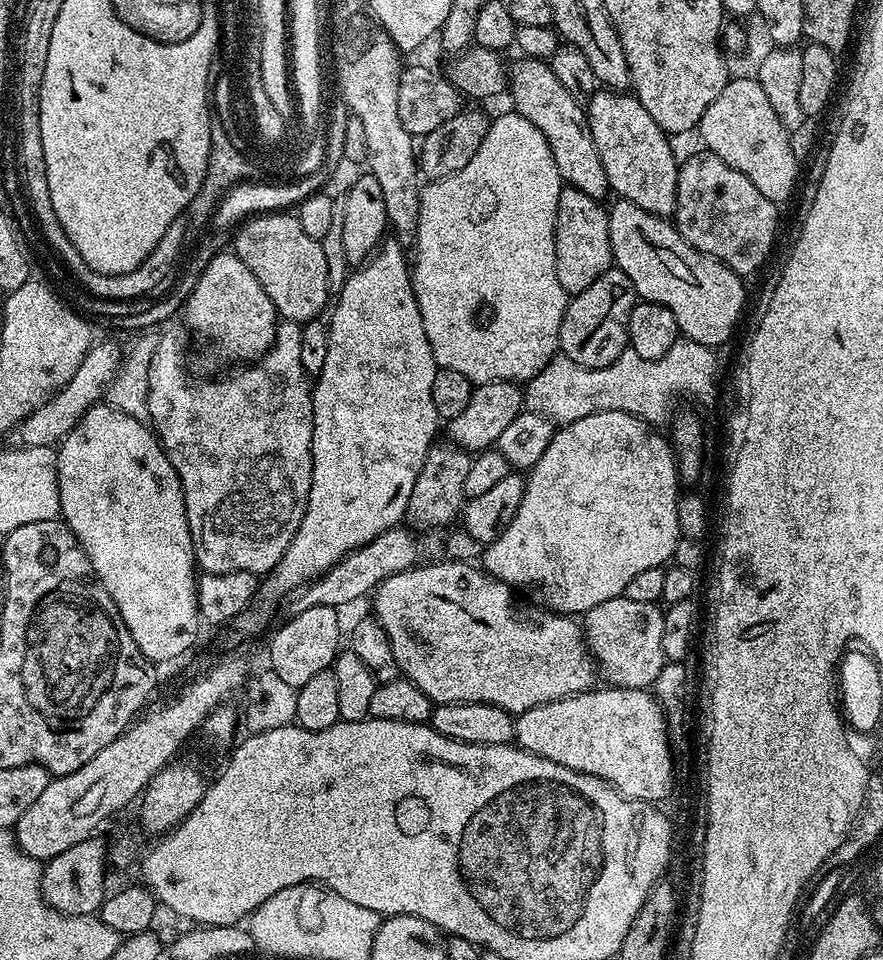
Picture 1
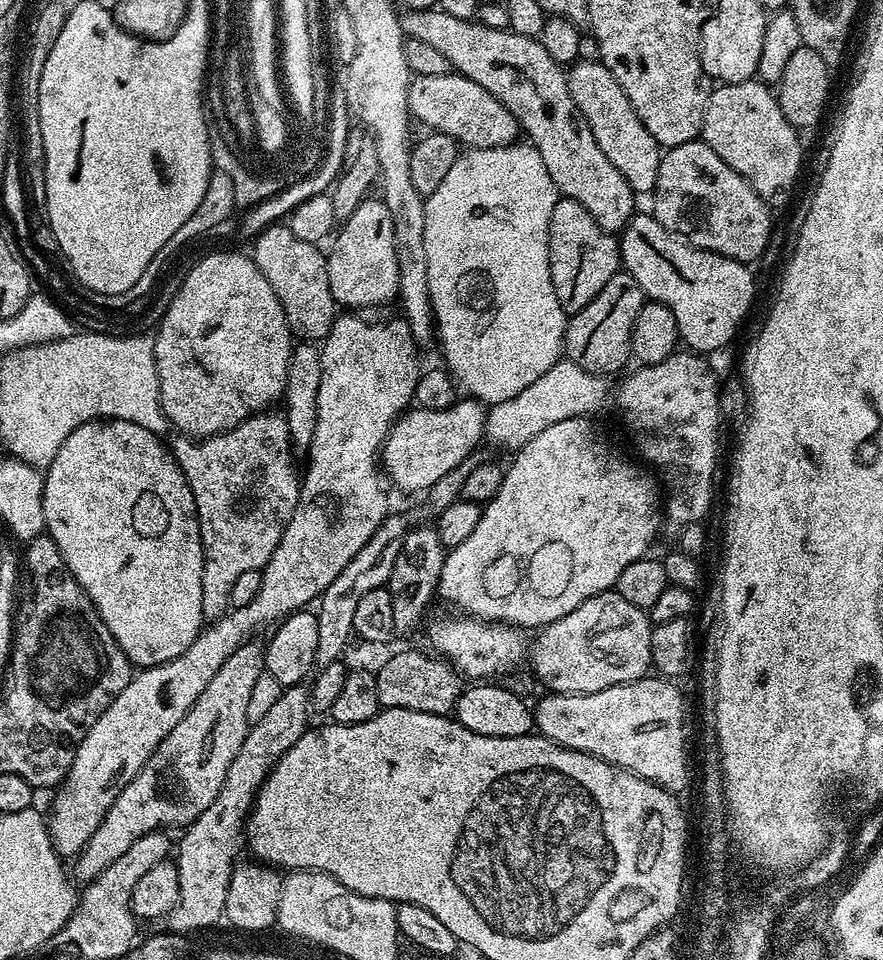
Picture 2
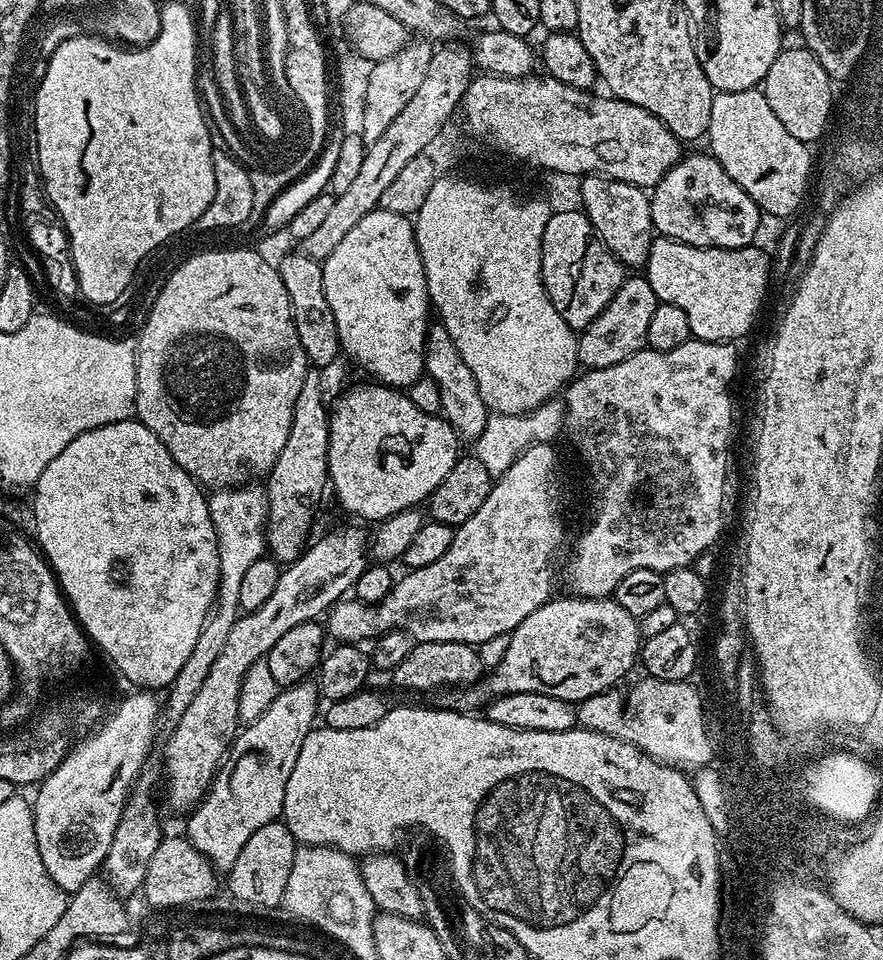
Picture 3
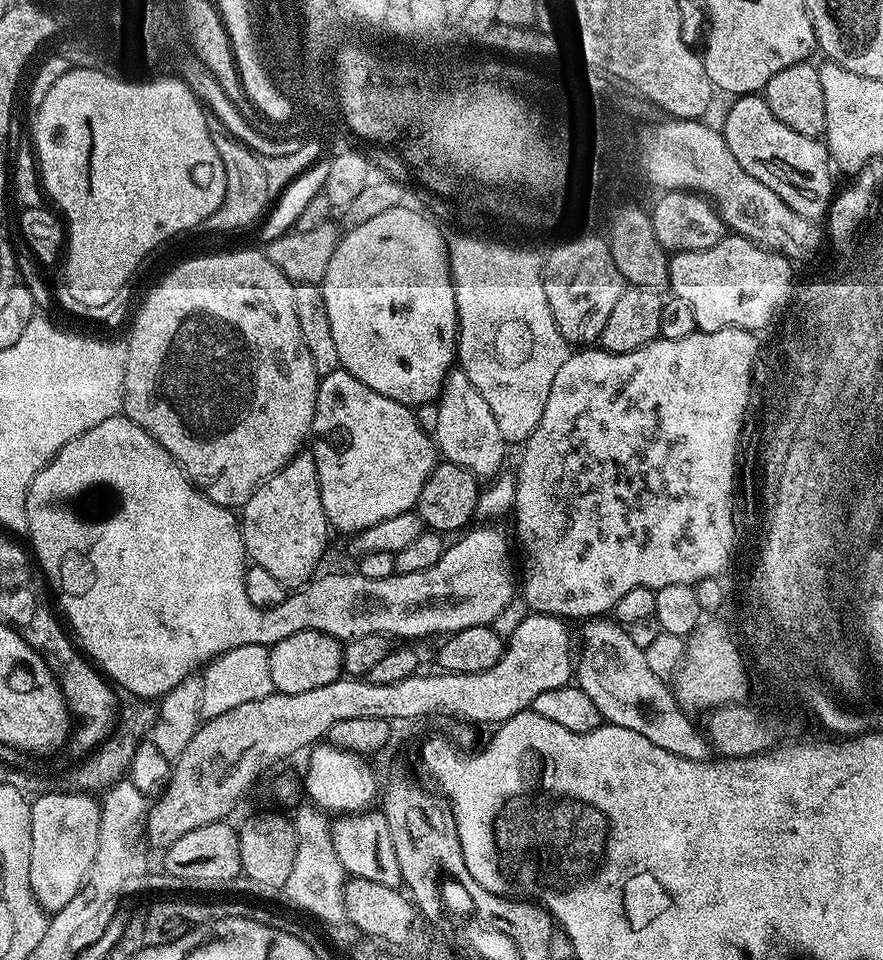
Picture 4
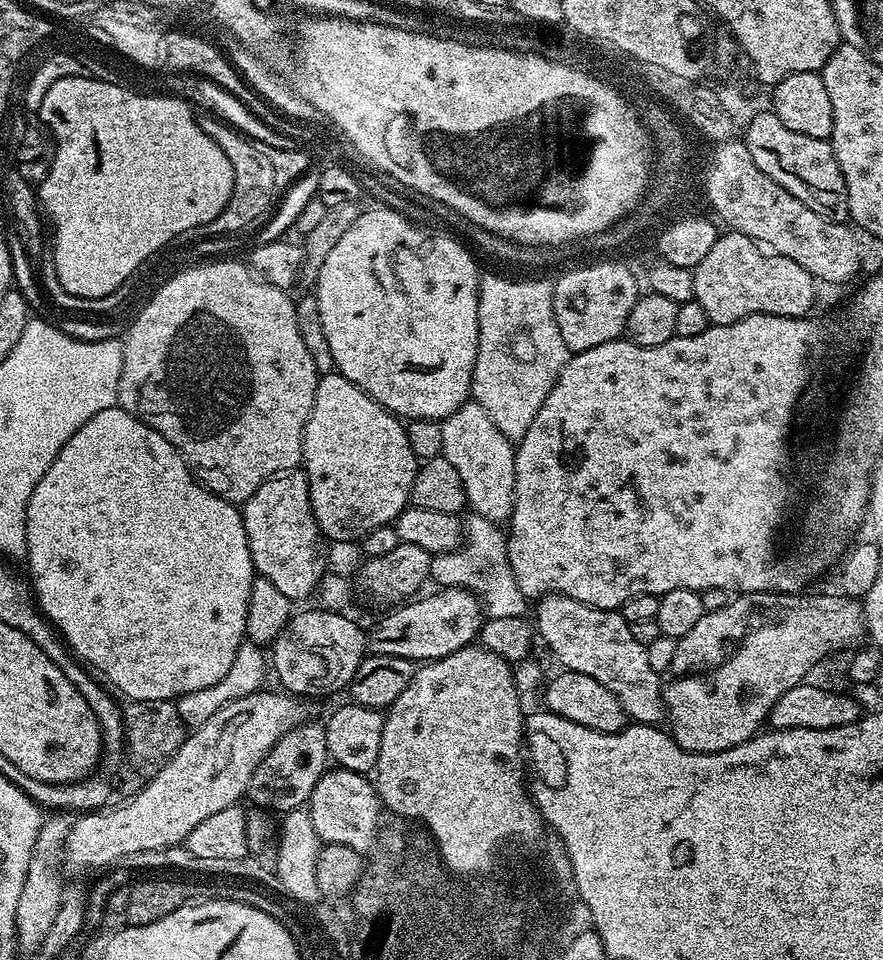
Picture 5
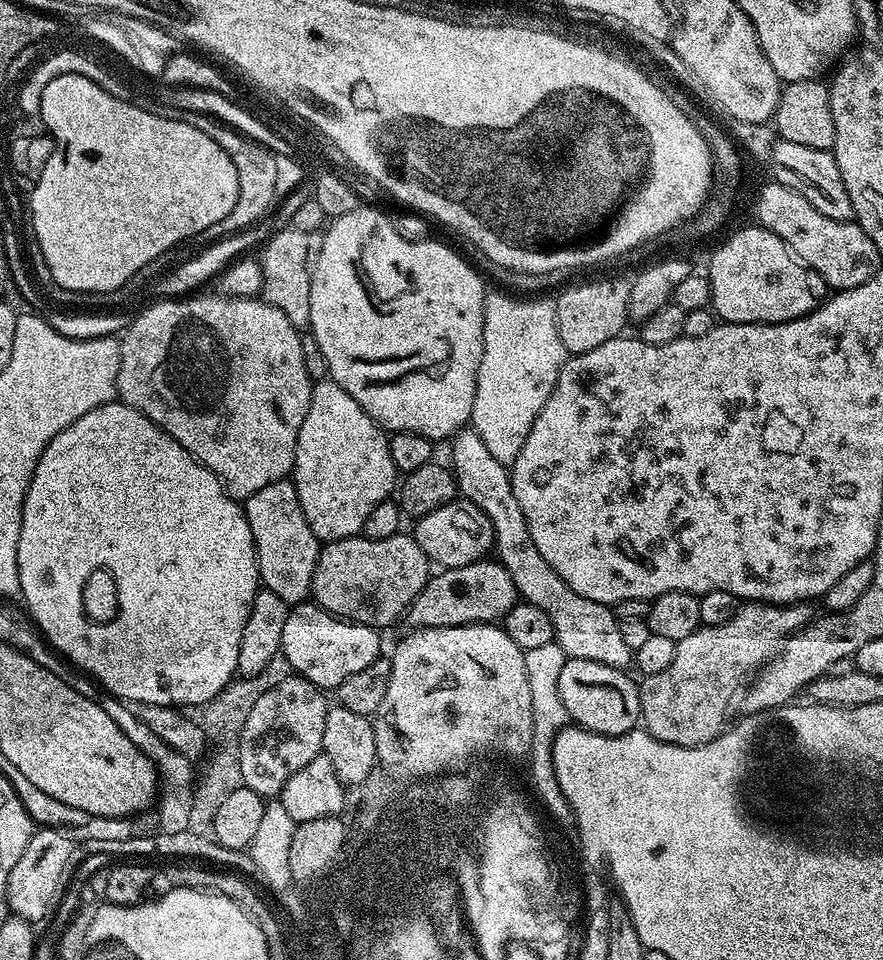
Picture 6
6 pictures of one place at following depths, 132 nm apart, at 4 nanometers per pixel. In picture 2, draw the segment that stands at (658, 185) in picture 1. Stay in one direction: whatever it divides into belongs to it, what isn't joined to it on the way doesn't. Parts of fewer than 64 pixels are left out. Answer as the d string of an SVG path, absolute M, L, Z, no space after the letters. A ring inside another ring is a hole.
M582 58L567 69L566 78L571 98L586 118L599 149L614 163L635 193L651 193L657 182L662 149L638 118L609 68L597 59Z

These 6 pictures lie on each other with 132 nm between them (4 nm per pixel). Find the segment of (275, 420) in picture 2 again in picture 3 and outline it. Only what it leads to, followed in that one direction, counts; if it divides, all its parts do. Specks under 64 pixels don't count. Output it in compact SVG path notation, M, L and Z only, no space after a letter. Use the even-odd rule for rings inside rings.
M252 482L247 486L222 488L208 496L208 513L210 522L214 526L220 559L216 600L208 611L208 618L202 630L198 630L198 642L194 642L194 650L190 650L190 658L186 658L182 670L178 670L174 682L167 689L168 701L165 699L162 704L162 716L165 721L180 720L182 714L186 714L186 708L190 706L190 702L194 702L194 694L202 690L202 682L206 682L206 674L210 674L210 666L214 666L214 658L222 654L226 637L234 627L236 617L241 615L238 589L242 586L242 578L247 568L265 555L264 528L268 524L268 494L261 485L259 488L256 484L259 483Z

